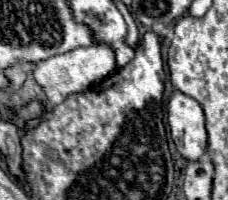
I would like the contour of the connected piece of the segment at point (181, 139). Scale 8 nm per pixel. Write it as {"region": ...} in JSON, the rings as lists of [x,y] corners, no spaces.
{"region":[[[174,90],[168,100],[168,124],[176,150],[186,160],[200,160],[200,156],[206,152],[202,106],[194,98]]]}

